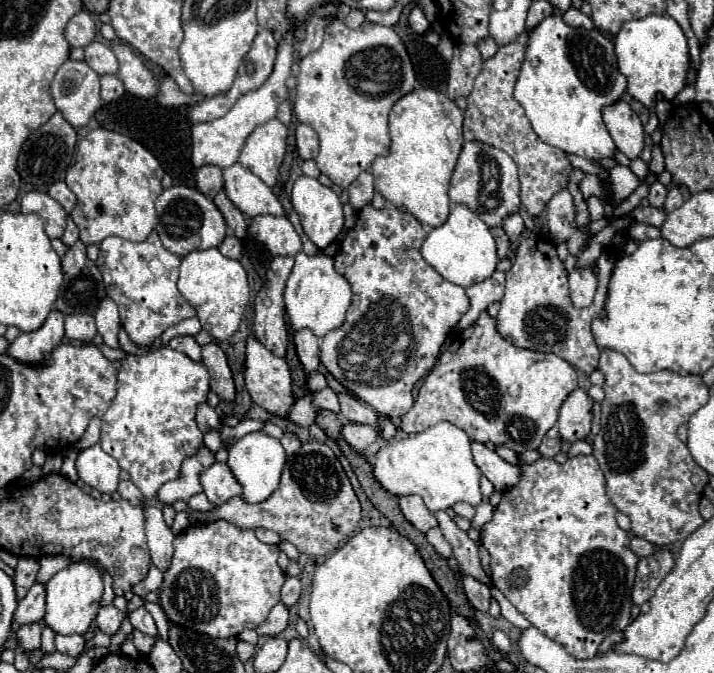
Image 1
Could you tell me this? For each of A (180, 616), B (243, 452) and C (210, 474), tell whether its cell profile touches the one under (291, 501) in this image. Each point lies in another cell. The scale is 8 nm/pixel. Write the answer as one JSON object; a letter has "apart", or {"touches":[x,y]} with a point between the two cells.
{"A":{"touches":[226,522]},"B":{"touches":[274,489]},"C":{"touches":[227,500]}}

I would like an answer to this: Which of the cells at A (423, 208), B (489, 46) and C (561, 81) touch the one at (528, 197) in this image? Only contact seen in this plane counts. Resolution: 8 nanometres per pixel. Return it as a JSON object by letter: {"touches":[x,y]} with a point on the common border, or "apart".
{"A":{"touches":[462,125]},"B":{"touches":[492,56]},"C":{"touches":[524,109]}}

